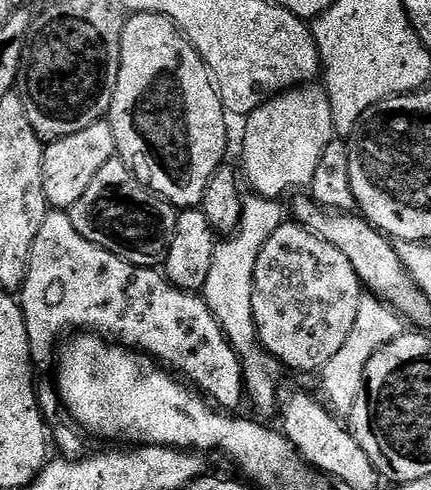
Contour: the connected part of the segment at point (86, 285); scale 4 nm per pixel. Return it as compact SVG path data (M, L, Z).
M49 211L48 217L42 222L42 230L38 230L38 238L34 238L34 246L30 250L28 273L24 285L20 287L18 303L24 311L32 363L37 369L51 369L54 353L61 341L69 334L83 330L152 357L221 410L236 410L240 403L245 403L243 363L230 346L222 326L218 326L210 306L206 306L203 295L174 286L163 271L134 266L118 258L118 254L110 254L110 250L102 250L102 246L86 242L86 238L74 230L74 222L67 211Z

